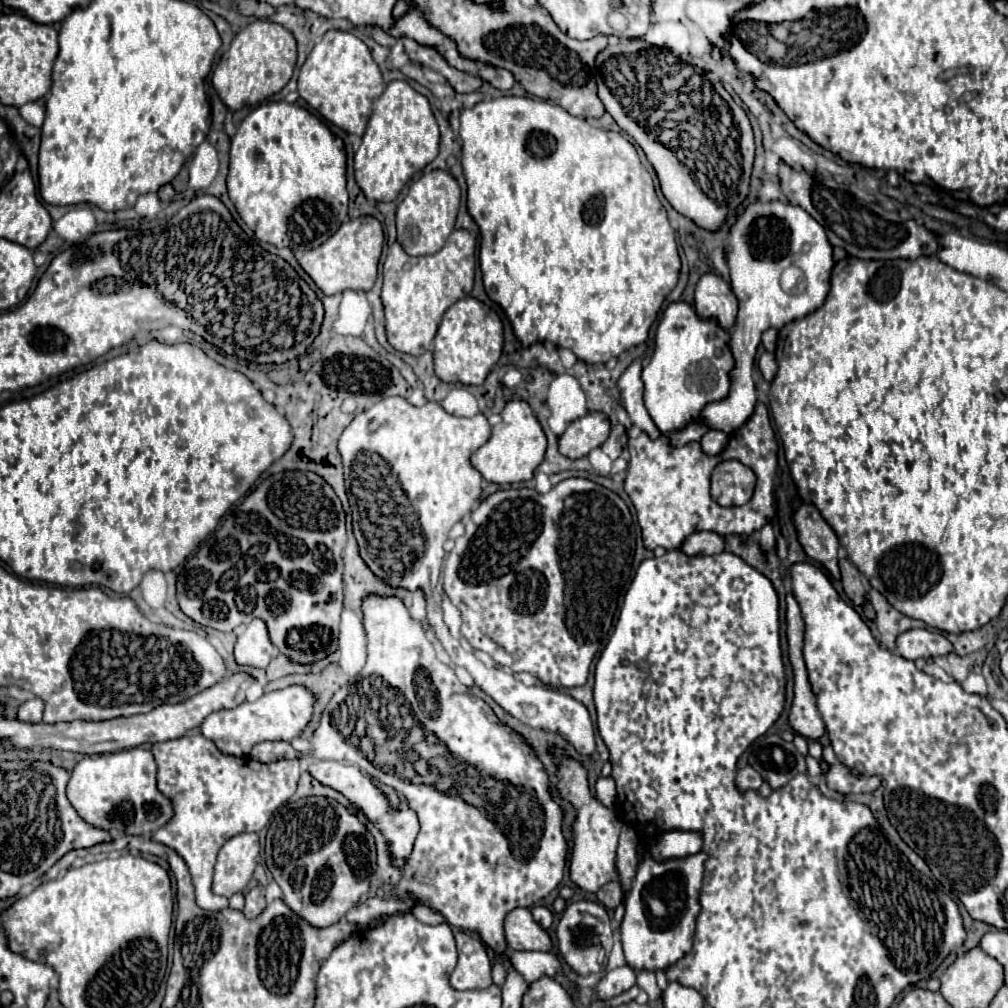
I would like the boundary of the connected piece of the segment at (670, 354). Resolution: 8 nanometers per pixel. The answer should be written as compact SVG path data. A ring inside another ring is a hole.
M679 301L665 309L657 327L655 353L641 373L645 383L645 407L663 433L681 429L689 417L699 417L707 403L727 397L729 369L733 369L727 341L729 333L719 329L715 321L701 321L691 305ZM721 349L723 357L717 355Z

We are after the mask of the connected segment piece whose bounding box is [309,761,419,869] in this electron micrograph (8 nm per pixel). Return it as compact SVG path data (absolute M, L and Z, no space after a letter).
M319 761L319 763L313 763L309 765L309 773L313 775L313 779L317 779L321 785L333 789L333 791L339 791L341 795L345 795L359 811L365 813L365 817L381 831L381 835L385 837L387 841L387 849L389 849L389 855L393 859L393 867L397 869L403 869L403 865L409 861L409 855L413 851L413 843L415 843L415 837L419 833L419 819L417 815L413 813L411 807L393 807L389 797L377 787L375 779L369 777L367 773L363 773L359 767L355 765L349 765L345 761Z

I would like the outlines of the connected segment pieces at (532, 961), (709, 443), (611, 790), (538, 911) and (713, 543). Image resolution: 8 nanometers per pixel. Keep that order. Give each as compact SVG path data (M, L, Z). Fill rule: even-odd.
M513 951L511 953L513 967L529 981L535 983L543 975L553 977L557 973L557 959L551 953L543 951Z
M711 429L709 433L705 433L705 437L701 439L701 447L707 455L719 455L723 451L727 443L727 435L723 431L717 431L717 429Z
M601 777L601 779L595 783L595 793L597 793L597 799L601 799L607 807L613 807L613 805L615 805L617 793L615 793L615 781L613 781L611 777L607 777L607 779Z
M535 907L535 909L533 909L533 919L535 919L543 929L549 929L551 923L553 923L553 913L551 913L547 907Z
M693 533L679 549L685 555L717 555L723 551L721 539L723 537L717 533Z

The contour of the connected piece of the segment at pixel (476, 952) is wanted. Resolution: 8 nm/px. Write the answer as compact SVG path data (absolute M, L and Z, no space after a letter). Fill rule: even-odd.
M457 931L457 953L459 961L451 973L451 985L459 991L465 989L487 989L491 985L491 963L481 941L471 935Z

